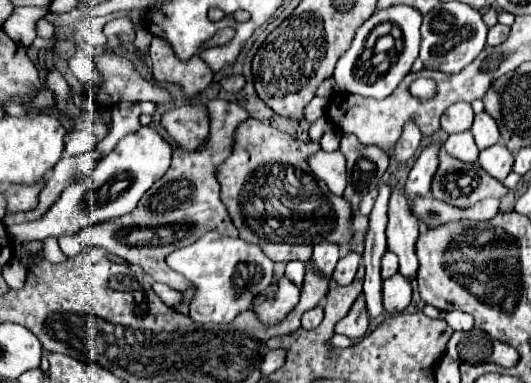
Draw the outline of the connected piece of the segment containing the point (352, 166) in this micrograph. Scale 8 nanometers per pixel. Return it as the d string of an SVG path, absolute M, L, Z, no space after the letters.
M343 134L341 152L347 160L347 188L343 198L351 204L355 214L361 198L379 184L383 172L389 166L389 156L377 146L361 144L351 134Z

